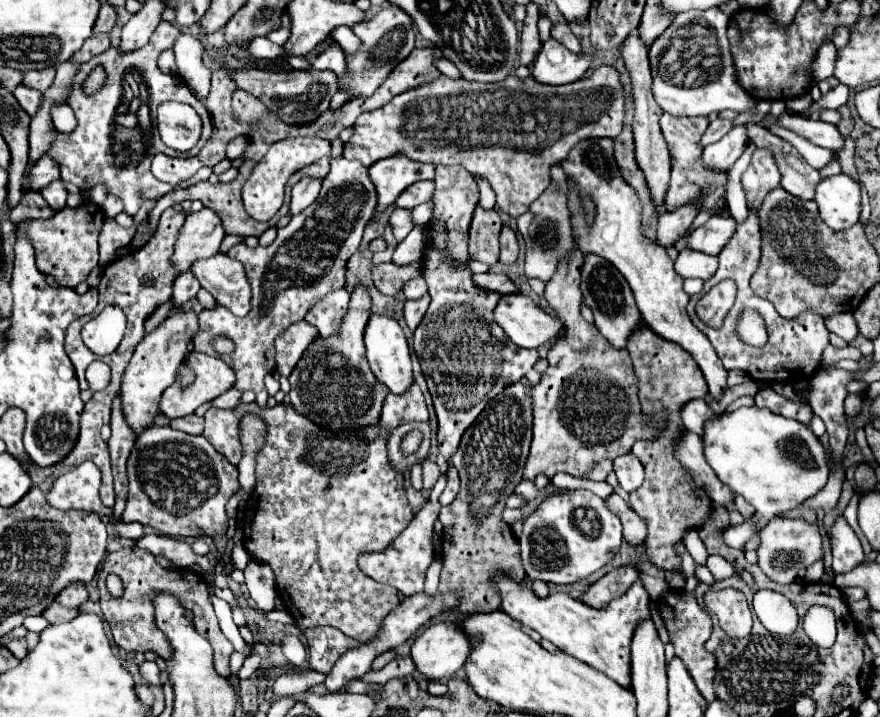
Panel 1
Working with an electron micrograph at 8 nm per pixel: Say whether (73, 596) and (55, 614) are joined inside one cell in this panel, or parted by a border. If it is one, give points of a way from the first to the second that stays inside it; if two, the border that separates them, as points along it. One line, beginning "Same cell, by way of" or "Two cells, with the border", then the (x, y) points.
Two cells, with the border (55, 602), (61, 604), (61, 606), (64, 607), (80, 609)

